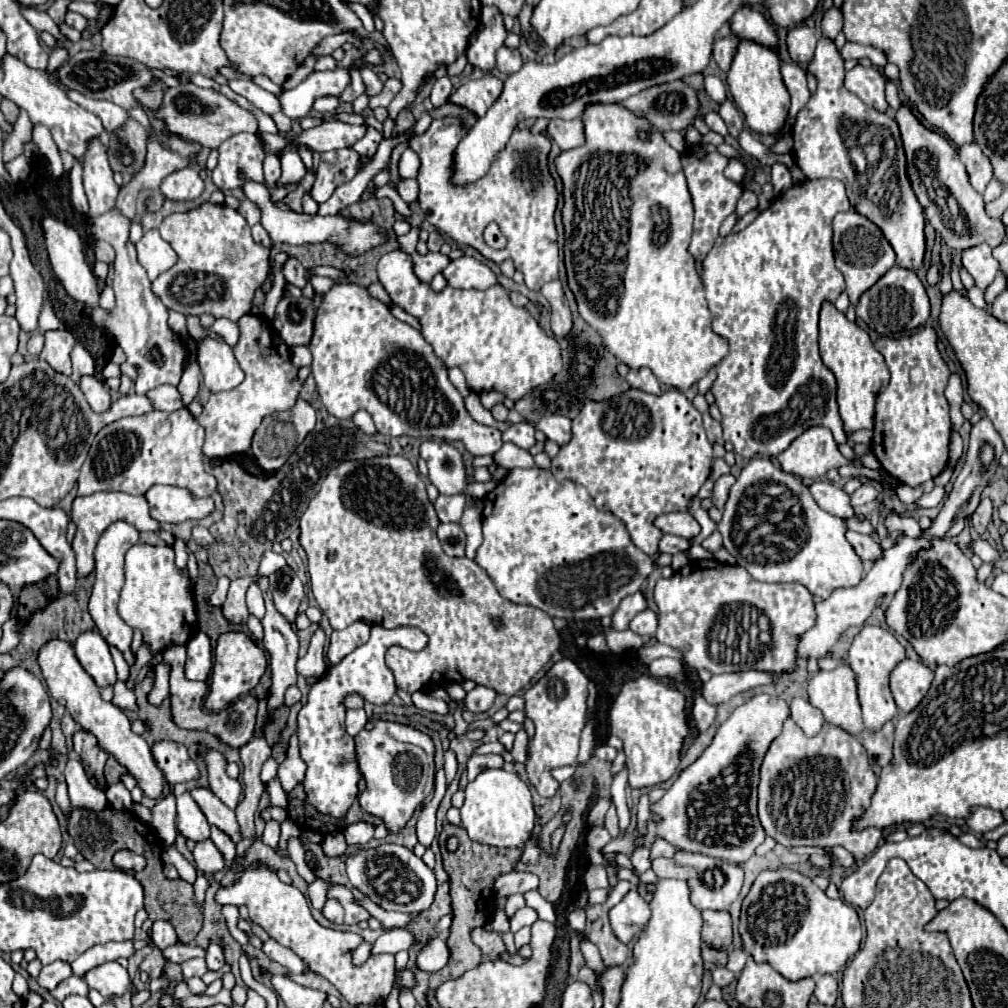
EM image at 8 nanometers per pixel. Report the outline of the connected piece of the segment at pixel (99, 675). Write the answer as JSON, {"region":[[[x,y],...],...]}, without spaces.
{"region":[[[87,631],[75,641],[75,655],[81,657],[83,669],[99,687],[115,685],[115,665],[107,641],[97,631]]]}

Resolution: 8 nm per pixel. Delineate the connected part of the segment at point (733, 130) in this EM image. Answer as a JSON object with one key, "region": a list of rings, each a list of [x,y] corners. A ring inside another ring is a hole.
{"region":[[[727,97],[723,103],[721,103],[721,109],[719,109],[719,115],[723,117],[723,121],[727,123],[729,127],[729,133],[733,137],[737,137],[743,129],[743,113],[735,107],[735,103],[731,101],[731,97]]]}

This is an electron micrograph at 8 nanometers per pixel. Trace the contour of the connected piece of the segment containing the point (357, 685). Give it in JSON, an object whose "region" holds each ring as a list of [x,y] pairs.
{"region":[[[379,625],[371,627],[371,639],[349,653],[339,665],[331,667],[317,685],[311,687],[307,703],[299,713],[299,749],[301,759],[307,765],[305,773],[305,801],[313,805],[319,813],[340,818],[349,811],[351,803],[357,797],[357,781],[361,777],[355,761],[353,761],[353,737],[345,731],[345,707],[343,699],[356,693],[364,700],[375,705],[385,705],[395,693],[395,681],[391,669],[385,665],[385,651],[391,645],[403,645],[410,651],[421,651],[427,645],[427,635],[413,627],[399,629],[383,629]]]}

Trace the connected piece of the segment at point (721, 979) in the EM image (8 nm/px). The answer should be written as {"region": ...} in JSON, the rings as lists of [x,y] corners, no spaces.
{"region":[[[715,967],[715,971],[713,971],[713,981],[715,981],[715,985],[717,987],[727,987],[731,981],[735,981],[735,973],[731,973],[729,969],[725,969],[725,967]]]}

